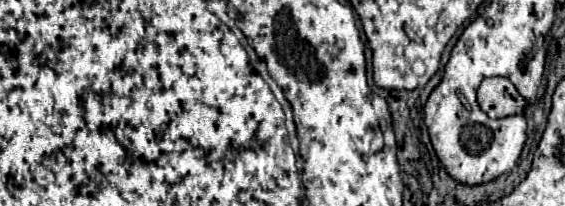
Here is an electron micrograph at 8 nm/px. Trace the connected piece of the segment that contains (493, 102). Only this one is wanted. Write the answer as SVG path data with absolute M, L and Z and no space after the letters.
M505 77L485 79L477 89L477 103L491 119L523 115L527 109L527 101L519 95L515 85Z

